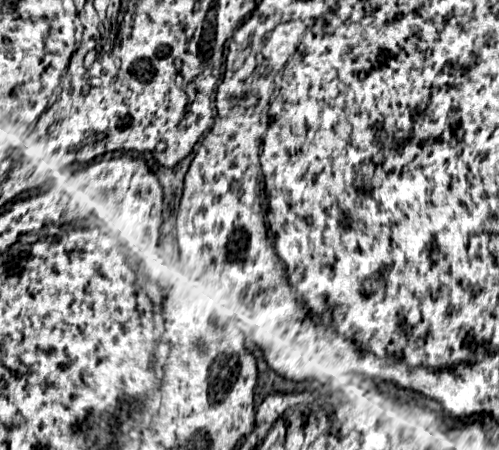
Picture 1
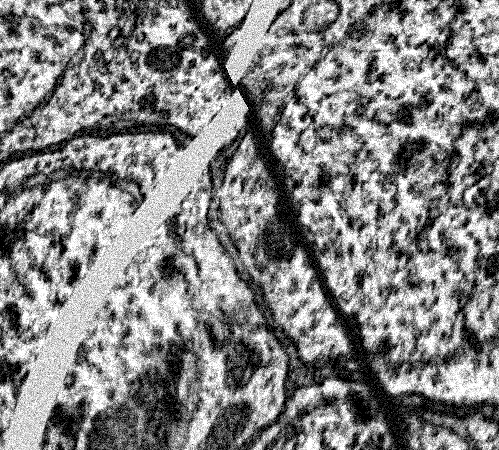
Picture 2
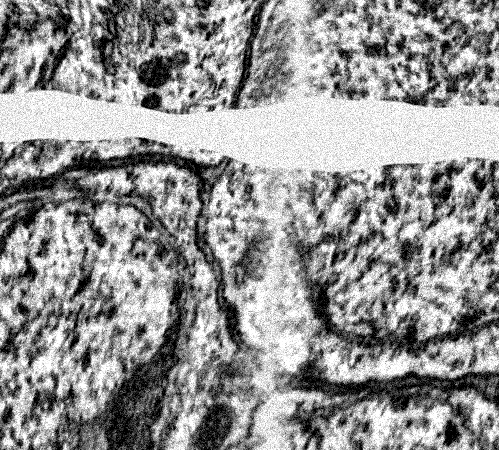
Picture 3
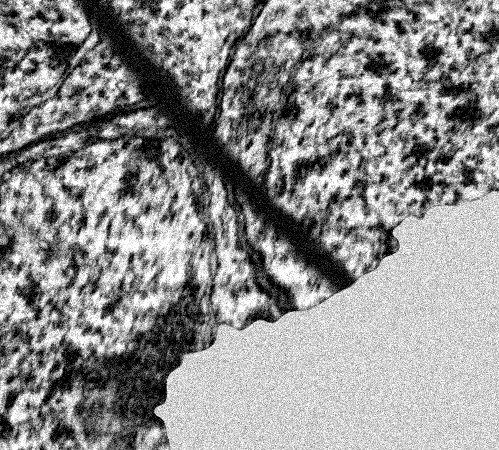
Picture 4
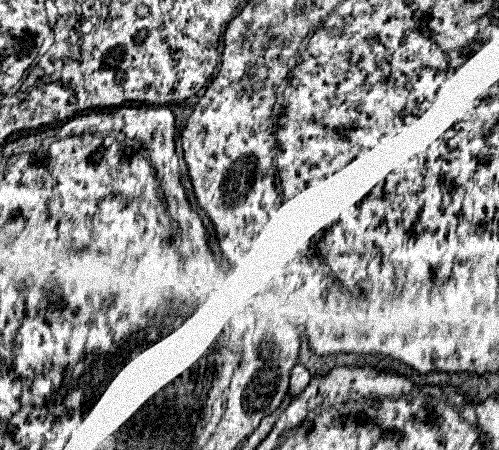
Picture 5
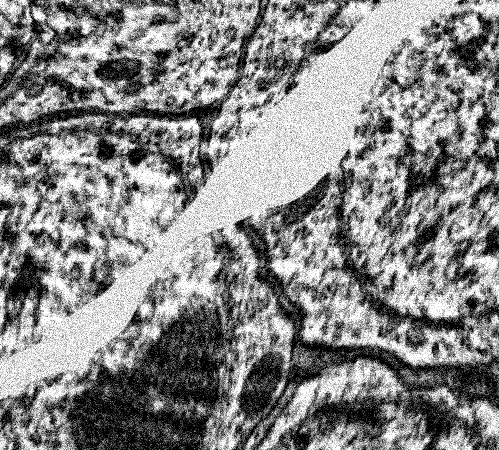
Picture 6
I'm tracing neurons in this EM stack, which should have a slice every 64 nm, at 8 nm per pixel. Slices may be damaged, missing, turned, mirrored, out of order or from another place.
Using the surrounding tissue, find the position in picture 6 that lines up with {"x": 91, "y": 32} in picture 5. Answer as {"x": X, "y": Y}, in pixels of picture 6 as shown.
{"x": 88, "y": 42}

